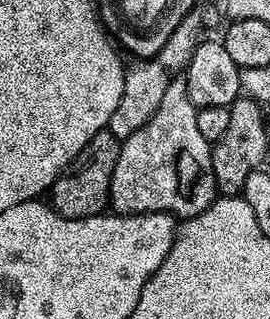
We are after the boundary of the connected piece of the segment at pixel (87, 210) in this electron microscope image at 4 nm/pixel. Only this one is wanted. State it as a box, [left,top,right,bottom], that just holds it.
[48,129,120,218]

